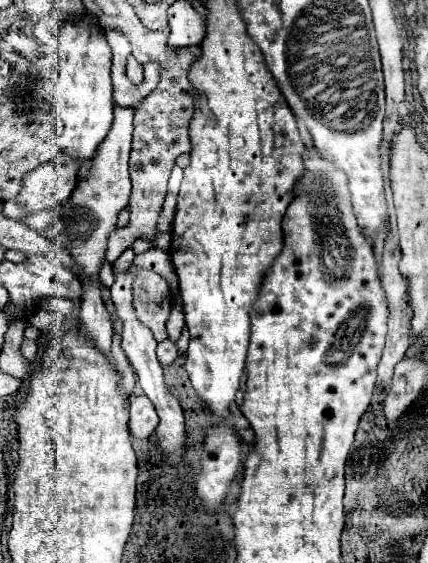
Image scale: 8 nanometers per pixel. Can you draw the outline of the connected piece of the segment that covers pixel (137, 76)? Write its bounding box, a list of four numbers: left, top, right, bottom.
[126,55,144,84]

